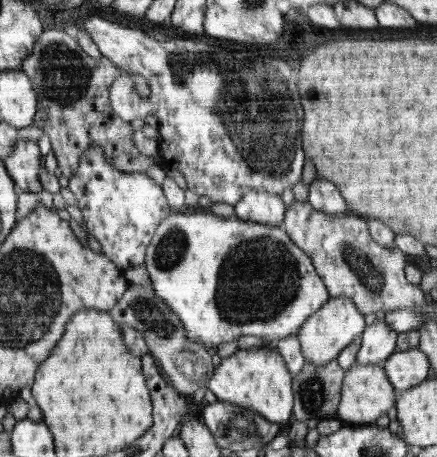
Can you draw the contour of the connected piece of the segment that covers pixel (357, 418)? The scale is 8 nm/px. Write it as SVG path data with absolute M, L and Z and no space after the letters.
M355 362L347 369L343 378L341 402L337 408L337 418L345 425L364 426L375 424L377 418L385 416L395 404L396 391L380 365L361 366Z

